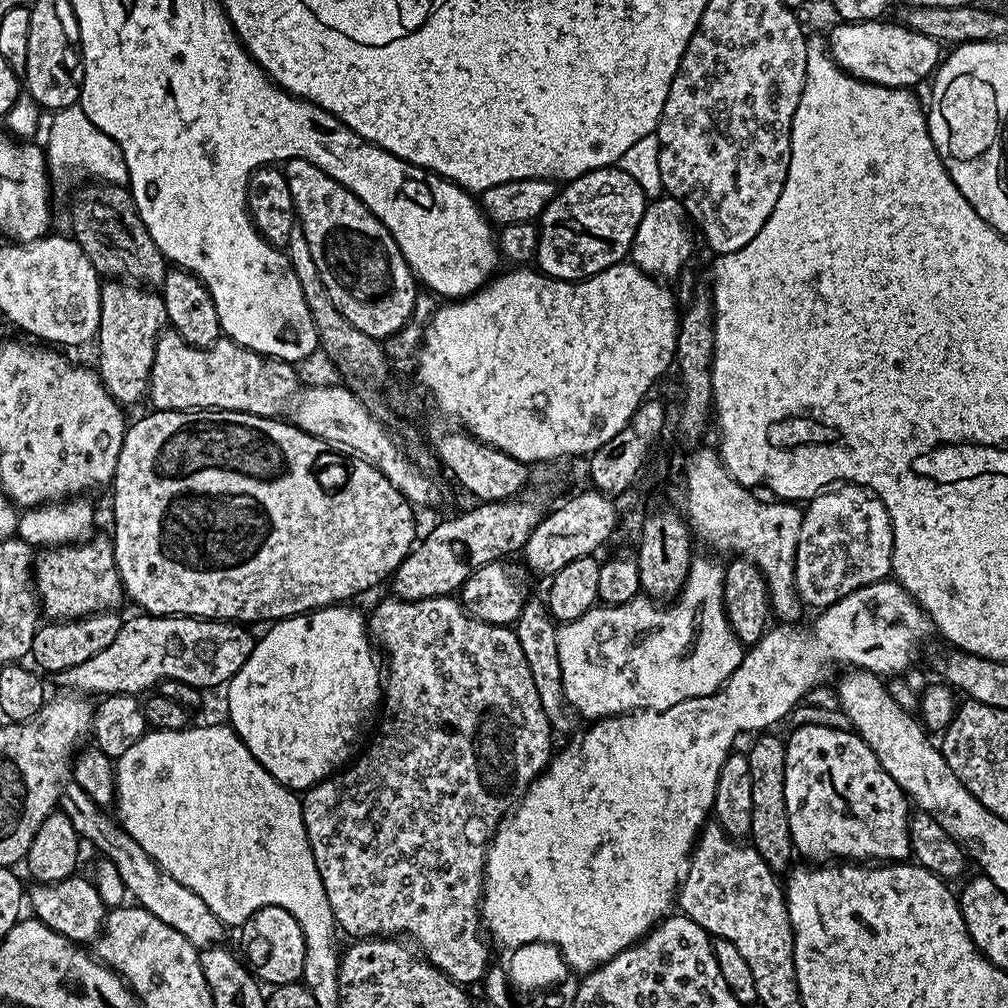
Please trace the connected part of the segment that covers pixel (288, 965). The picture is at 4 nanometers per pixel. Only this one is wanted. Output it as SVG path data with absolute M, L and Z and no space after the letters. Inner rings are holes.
M278 906L260 908L239 929L239 932L240 944L244 947L243 959L257 980L268 986L303 981L310 944L304 939L304 926L299 924L294 914L290 914L290 910Z

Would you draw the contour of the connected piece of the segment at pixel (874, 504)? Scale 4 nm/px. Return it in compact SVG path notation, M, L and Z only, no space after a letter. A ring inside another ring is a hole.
M859 484L829 487L812 497L803 513L794 562L794 582L801 605L808 607L809 604L810 607L816 608L815 610L823 610L846 594L885 579L891 573L894 534L890 514L883 502L867 488L862 488Z

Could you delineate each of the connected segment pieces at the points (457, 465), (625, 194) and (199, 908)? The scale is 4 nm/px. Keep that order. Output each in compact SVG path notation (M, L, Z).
M457 431L457 436L440 436L434 443L434 452L440 460L456 475L456 480L480 502L490 500L511 500L519 496L525 488L529 487L529 465L520 460L510 458L502 450L492 448L489 444L482 444L479 440L469 436L467 431Z
M617 166L595 168L577 180L567 181L538 221L539 236L534 260L539 271L556 280L587 280L610 265L621 263L631 253L634 234L638 234L638 224L642 222L645 207L646 197L641 186Z
M74 782L64 785L62 811L70 818L70 822L74 822L74 830L81 841L88 843L89 840L110 863L116 864L116 872L120 875L125 890L136 899L133 901L139 907L150 910L154 918L162 918L166 926L174 926L174 930L178 930L178 934L182 934L182 938L189 940L198 950L211 948L223 941L220 939L226 932L226 926L212 913L210 906L206 906L206 902L202 902L194 890L182 886L169 872L159 868L146 854L146 850L134 842L132 835L119 827L113 817L111 820L101 805L93 802L90 794L82 790L82 786Z

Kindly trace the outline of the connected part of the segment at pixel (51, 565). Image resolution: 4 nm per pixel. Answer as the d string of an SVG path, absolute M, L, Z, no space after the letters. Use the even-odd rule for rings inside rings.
M97 535L74 544L49 547L35 557L34 587L39 607L45 617L53 621L79 620L95 612L110 612L125 603L124 584L116 569L116 554L107 535Z

